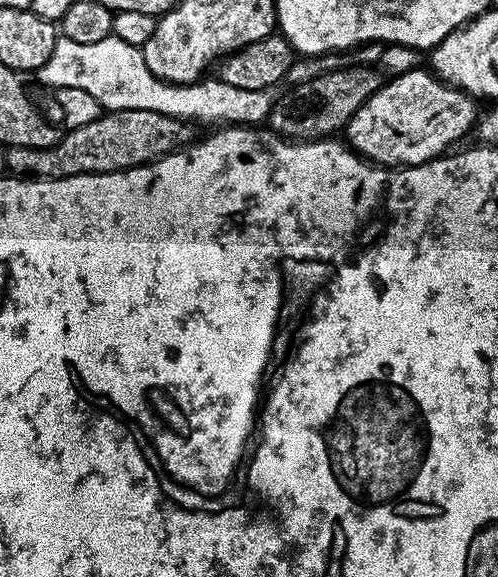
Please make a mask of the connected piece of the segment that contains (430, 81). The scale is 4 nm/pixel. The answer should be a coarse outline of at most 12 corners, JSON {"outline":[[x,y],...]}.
{"outline":[[435,73],[385,80],[346,126],[385,167],[447,154],[477,98]]}

